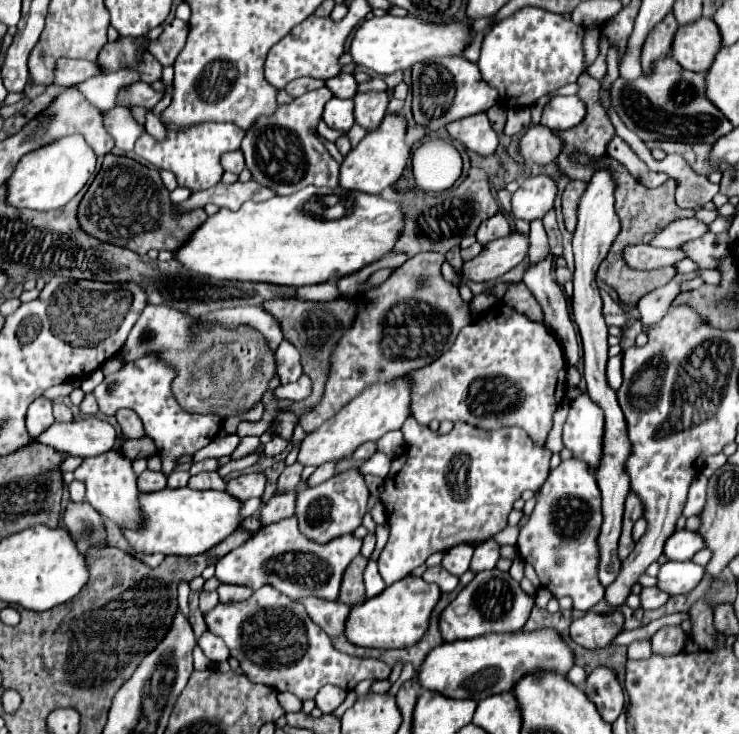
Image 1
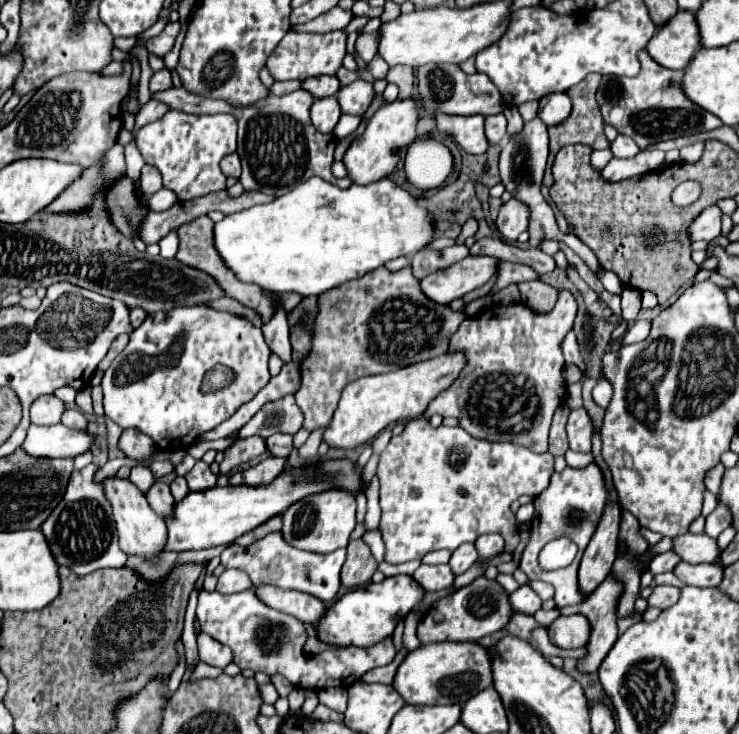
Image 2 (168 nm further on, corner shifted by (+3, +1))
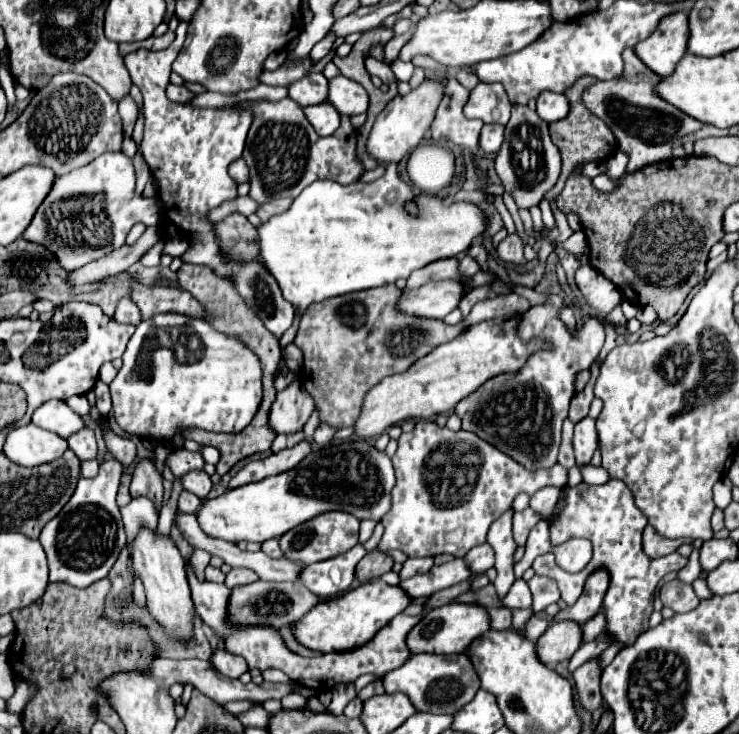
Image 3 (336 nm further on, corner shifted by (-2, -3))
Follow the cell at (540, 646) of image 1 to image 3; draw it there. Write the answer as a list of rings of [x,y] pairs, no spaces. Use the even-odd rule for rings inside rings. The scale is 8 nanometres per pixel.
[[[423,653],[411,655],[399,669],[393,669],[383,677],[385,693],[405,693],[417,711],[425,713],[447,713],[455,715],[479,689],[479,677],[473,671],[473,665],[465,653],[459,655],[437,655]]]

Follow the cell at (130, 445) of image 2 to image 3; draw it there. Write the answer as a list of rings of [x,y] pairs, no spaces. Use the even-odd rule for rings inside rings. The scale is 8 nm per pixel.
[[[143,459],[135,467],[129,493],[131,493],[131,499],[137,499],[137,497],[151,499],[155,503],[157,513],[161,511],[161,505],[163,505],[163,477],[161,477],[161,473],[157,473],[155,463],[151,463],[149,459]]]

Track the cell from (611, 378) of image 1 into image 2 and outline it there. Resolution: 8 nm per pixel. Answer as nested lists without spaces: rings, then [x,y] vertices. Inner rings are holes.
[[[600,375],[600,377],[598,377],[598,383],[596,383],[594,391],[592,391],[592,399],[594,399],[600,407],[606,409],[606,405],[610,403],[610,397],[612,397],[612,385],[610,385],[610,381],[608,381],[604,375]]]

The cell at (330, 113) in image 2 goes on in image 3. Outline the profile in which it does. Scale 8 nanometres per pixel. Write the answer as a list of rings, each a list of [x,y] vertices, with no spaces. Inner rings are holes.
[[[329,101],[305,107],[303,113],[305,113],[305,117],[309,119],[309,123],[315,127],[315,131],[321,137],[335,133],[337,127],[339,127],[339,113],[337,113],[337,109]]]

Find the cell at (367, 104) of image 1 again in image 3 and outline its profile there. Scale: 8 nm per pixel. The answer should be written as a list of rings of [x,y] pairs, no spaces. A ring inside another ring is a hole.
[[[337,75],[329,81],[329,95],[327,95],[327,101],[341,113],[341,115],[359,115],[359,113],[365,113],[367,107],[369,107],[369,99],[367,99],[367,93],[365,89],[343,77],[343,75]]]

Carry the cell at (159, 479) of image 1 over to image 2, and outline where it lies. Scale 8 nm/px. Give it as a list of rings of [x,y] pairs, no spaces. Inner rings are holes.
[[[154,481],[154,485],[148,489],[146,493],[146,499],[148,499],[148,505],[160,515],[160,517],[166,517],[172,513],[172,507],[174,507],[174,497],[170,493],[170,487],[162,481]]]

